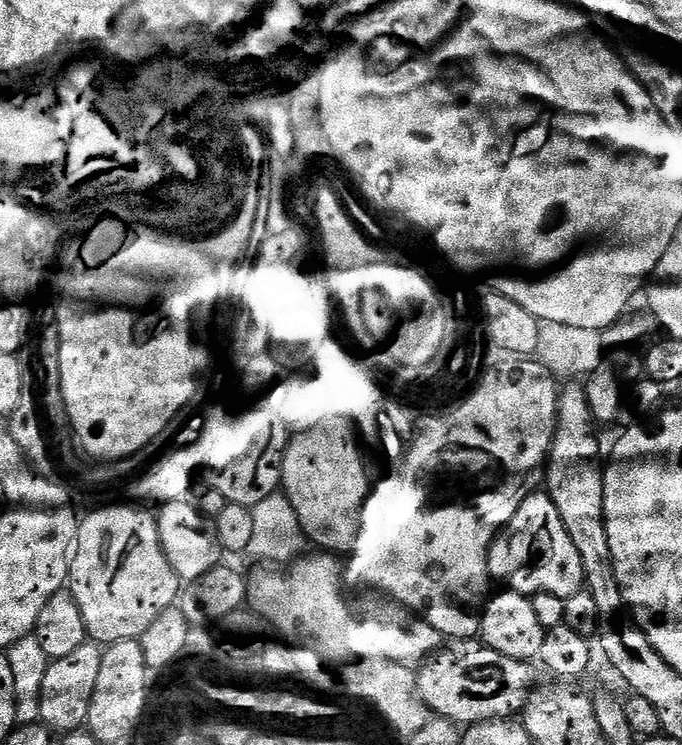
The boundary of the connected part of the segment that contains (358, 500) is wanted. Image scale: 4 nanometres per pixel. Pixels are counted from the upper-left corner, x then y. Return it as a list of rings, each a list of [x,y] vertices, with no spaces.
[[[321,426],[305,432],[297,432],[289,439],[288,448],[284,451],[284,461],[280,471],[282,491],[288,497],[290,506],[298,518],[305,537],[317,544],[317,549],[327,550],[332,554],[351,553],[360,540],[360,515],[364,512],[364,503],[368,500],[368,472],[364,469],[364,460],[360,457],[361,445],[348,426],[328,428]]]

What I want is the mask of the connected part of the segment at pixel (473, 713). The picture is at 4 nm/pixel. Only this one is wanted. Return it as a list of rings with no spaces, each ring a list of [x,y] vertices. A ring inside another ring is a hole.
[[[476,638],[452,640],[420,665],[416,672],[416,697],[433,717],[450,720],[457,726],[508,720],[523,709],[534,687],[532,666],[523,660],[506,658],[506,654],[490,650]]]

